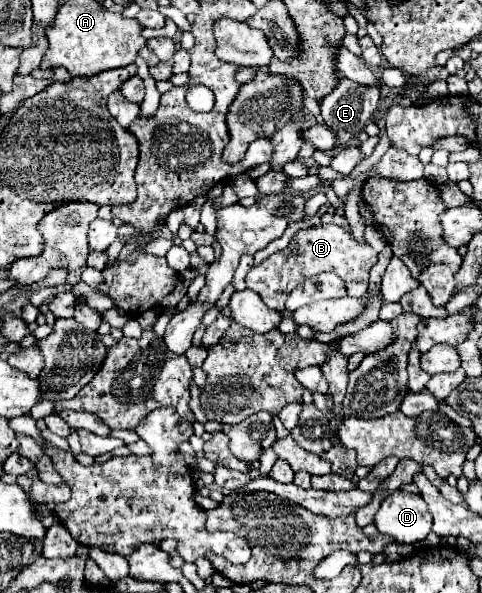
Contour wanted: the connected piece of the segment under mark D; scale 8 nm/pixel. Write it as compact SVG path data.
M396 490L382 500L374 524L380 534L394 538L394 542L414 544L430 534L432 516L420 494Z

